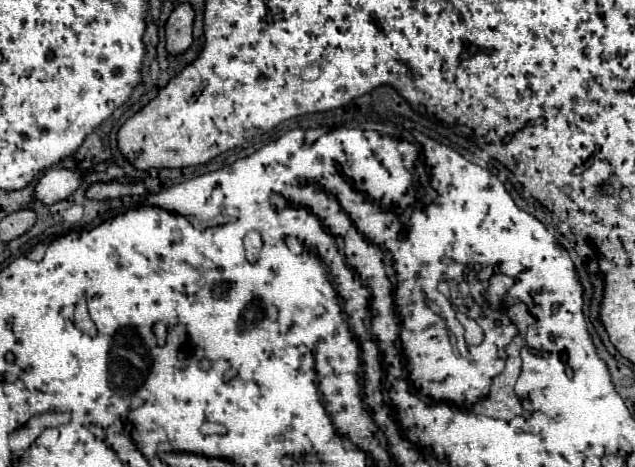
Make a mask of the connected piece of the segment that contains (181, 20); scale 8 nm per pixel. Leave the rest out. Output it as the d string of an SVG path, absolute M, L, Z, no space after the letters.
M179 5L165 23L165 47L171 55L181 55L193 41L193 9L191 5Z

